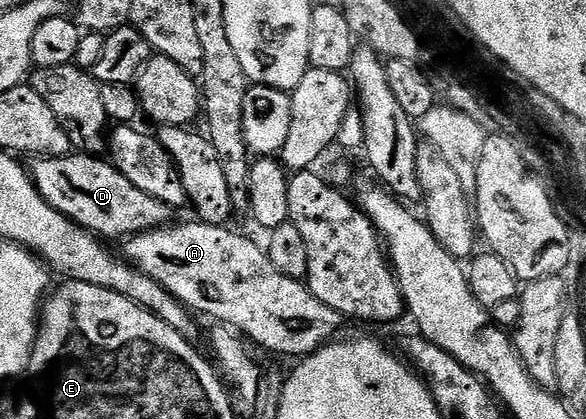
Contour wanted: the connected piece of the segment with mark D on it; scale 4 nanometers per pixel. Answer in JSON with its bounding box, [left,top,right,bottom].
[30,152,174,240]

